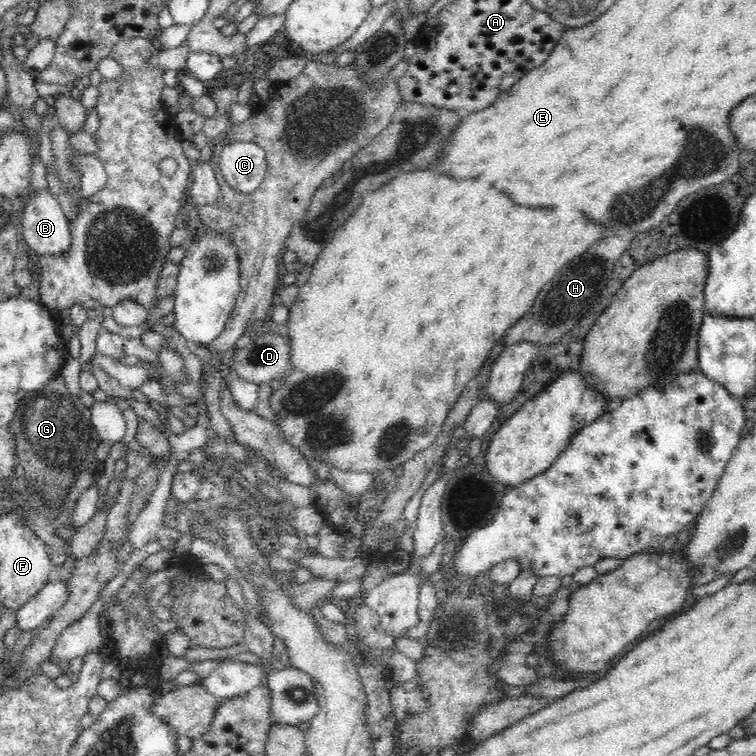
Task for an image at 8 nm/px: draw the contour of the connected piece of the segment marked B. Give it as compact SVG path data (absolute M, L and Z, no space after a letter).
M43 189L39 193L32 192L26 198L19 234L23 246L28 249L34 259L39 259L41 256L58 256L68 250L71 245L69 220L49 189Z

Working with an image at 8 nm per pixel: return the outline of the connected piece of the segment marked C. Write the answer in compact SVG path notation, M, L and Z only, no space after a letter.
M254 142L228 143L218 166L230 187L247 195L260 188L268 170L264 148Z

